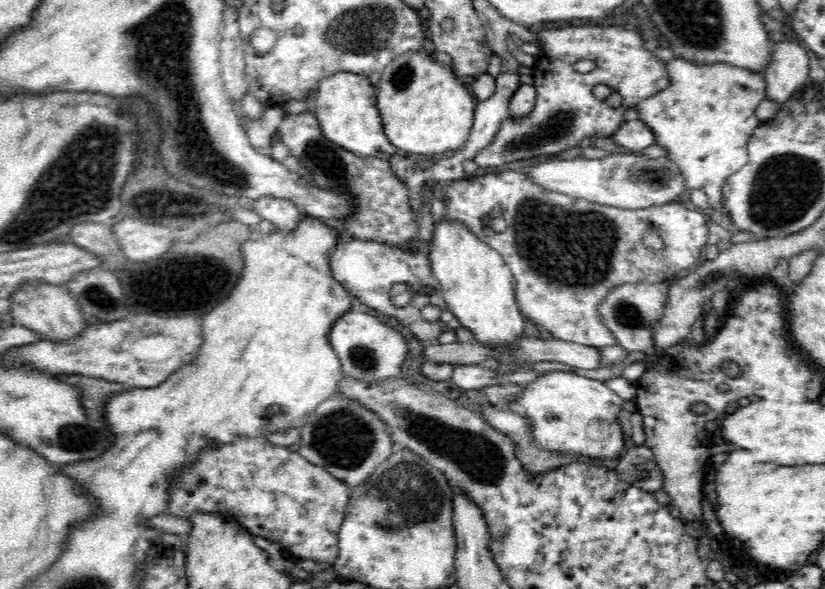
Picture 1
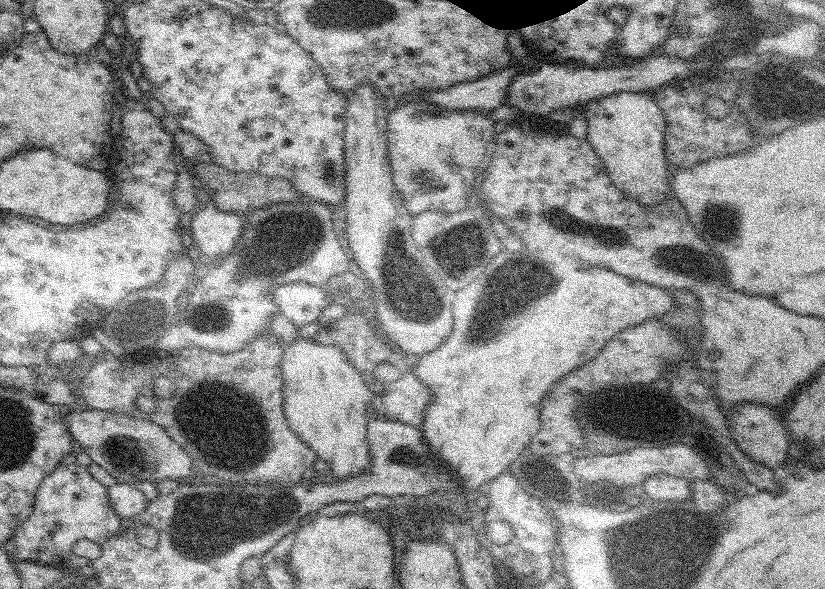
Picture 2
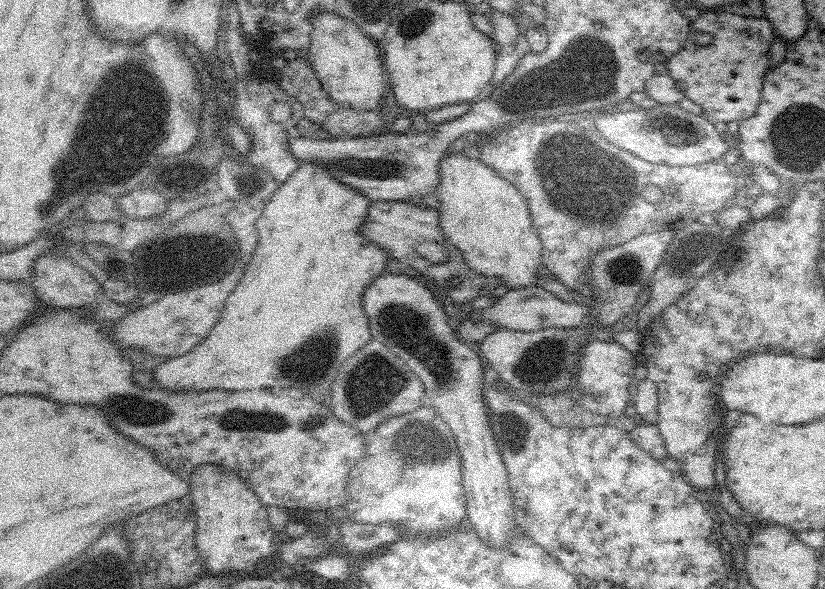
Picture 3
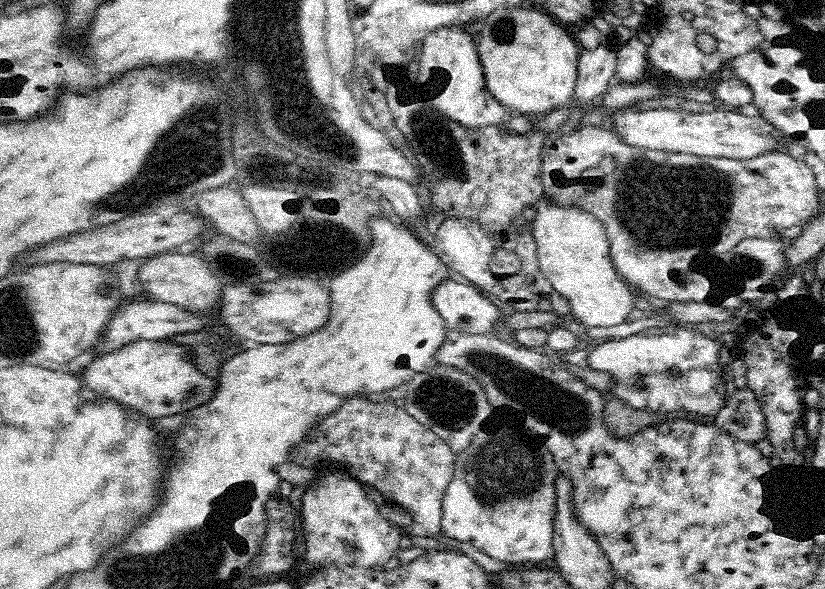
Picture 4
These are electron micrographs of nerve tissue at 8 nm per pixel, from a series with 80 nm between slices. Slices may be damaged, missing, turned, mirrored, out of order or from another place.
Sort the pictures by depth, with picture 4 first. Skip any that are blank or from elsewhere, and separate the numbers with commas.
4, 1, 3, 2

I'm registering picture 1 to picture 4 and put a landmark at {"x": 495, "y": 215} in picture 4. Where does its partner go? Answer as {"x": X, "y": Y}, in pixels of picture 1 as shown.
{"x": 394, "y": 241}

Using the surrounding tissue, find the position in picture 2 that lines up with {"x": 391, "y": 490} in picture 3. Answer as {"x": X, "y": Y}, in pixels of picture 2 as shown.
{"x": 456, "y": 136}

